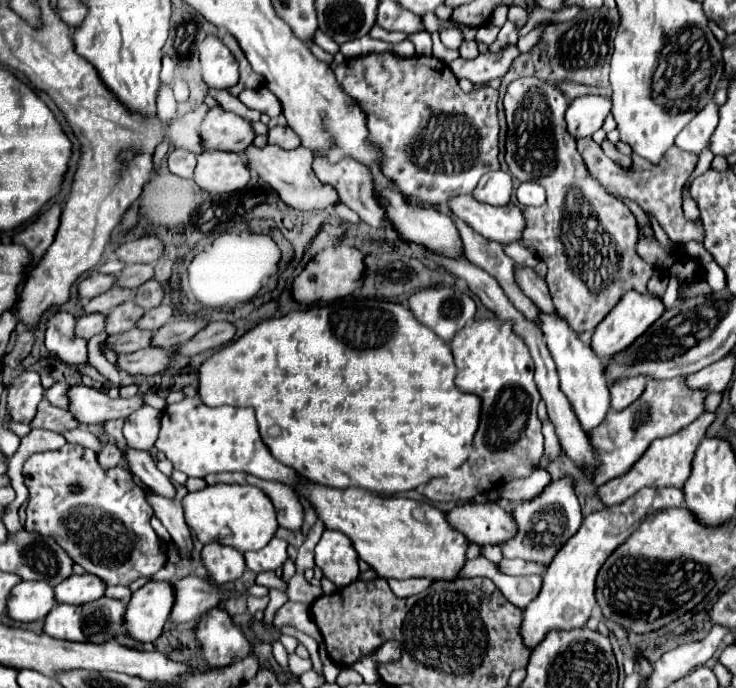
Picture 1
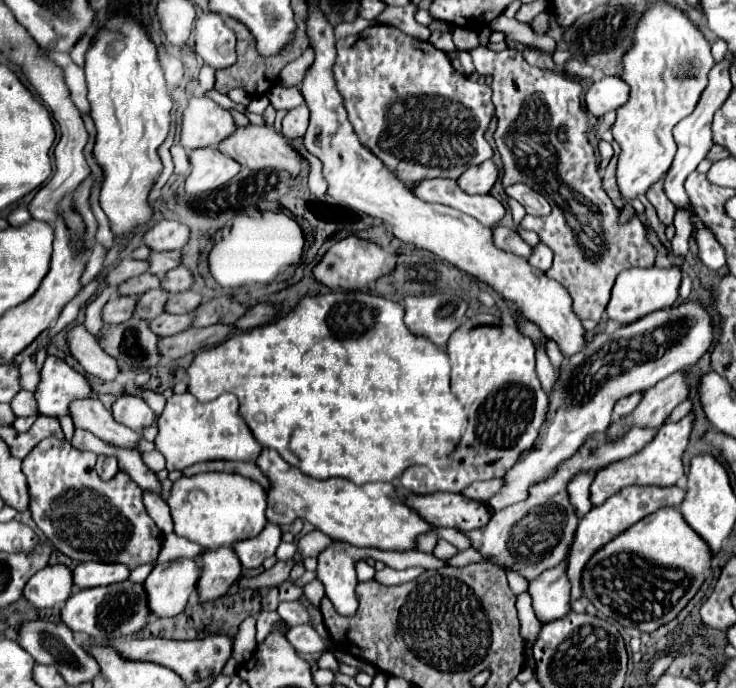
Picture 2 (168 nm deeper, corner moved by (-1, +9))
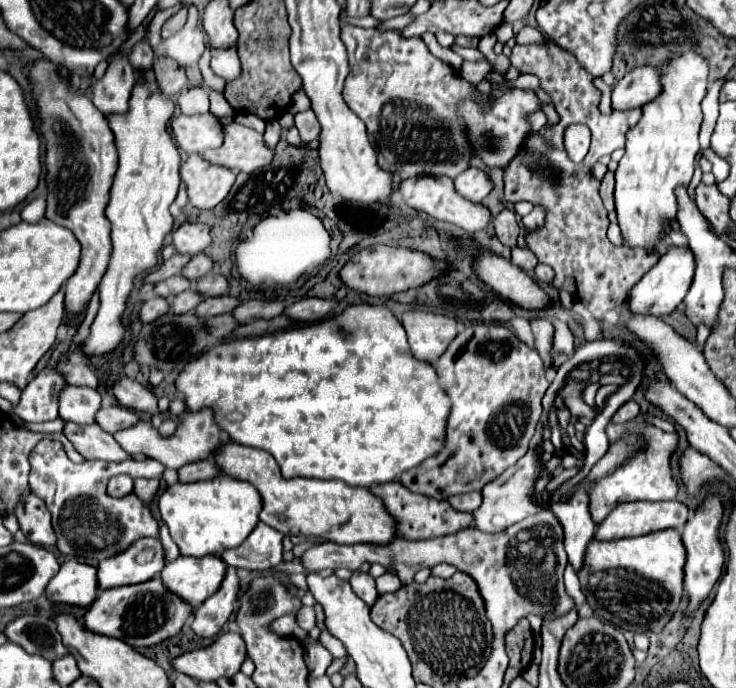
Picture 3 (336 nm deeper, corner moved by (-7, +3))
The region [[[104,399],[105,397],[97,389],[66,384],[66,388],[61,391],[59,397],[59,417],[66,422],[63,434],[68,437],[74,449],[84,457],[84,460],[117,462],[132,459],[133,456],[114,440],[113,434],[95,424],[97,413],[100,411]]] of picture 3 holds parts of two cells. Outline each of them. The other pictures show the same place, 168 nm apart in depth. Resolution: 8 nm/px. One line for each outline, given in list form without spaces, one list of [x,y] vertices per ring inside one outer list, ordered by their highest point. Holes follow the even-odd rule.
[[[67,385],[59,397],[59,417],[77,425],[92,425],[105,397],[97,389]]]
[[[66,422],[63,434],[68,437],[74,449],[84,460],[117,462],[132,459],[132,455],[122,449],[113,434],[102,429],[98,424],[77,425]]]

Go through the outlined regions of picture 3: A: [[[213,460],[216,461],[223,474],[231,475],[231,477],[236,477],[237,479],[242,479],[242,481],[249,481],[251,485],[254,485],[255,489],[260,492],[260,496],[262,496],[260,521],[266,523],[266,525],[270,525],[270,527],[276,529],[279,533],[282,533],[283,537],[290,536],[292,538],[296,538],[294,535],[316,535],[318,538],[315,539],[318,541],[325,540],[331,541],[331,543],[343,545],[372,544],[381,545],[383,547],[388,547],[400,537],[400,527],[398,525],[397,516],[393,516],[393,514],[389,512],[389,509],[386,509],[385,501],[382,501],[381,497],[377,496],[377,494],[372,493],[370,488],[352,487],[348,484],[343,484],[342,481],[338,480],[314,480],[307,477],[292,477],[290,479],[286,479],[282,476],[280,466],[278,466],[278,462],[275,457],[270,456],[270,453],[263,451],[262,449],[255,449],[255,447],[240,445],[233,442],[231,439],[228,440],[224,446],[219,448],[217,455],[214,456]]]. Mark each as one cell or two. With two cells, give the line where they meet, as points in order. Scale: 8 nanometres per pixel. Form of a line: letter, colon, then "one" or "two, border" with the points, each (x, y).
A: one

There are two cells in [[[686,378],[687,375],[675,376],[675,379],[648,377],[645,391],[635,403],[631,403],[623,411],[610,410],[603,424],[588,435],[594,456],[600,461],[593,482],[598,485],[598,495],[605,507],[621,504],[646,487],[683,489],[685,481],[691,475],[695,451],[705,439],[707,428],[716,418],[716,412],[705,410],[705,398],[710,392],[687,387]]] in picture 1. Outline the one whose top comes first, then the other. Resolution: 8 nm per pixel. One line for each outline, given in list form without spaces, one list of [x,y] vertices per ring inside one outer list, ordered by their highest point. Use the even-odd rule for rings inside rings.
[[[675,376],[675,379],[652,379],[648,377],[645,391],[623,411],[610,410],[601,424],[593,433],[588,435],[594,449],[594,456],[599,458],[595,485],[602,485],[613,478],[623,476],[633,464],[639,461],[653,440],[674,435],[695,422],[705,410],[705,398],[708,390],[689,388],[686,376]]]
[[[704,412],[695,422],[691,422],[689,426],[683,428],[682,431],[676,432],[674,435],[665,436],[653,440],[650,447],[644,452],[633,467],[617,478],[613,478],[605,484],[598,485],[598,495],[605,507],[621,504],[627,498],[634,496],[636,492],[646,487],[664,488],[675,487],[683,489],[685,481],[691,475],[693,458],[700,442],[705,439],[705,433],[709,425],[714,422],[716,412]]]

